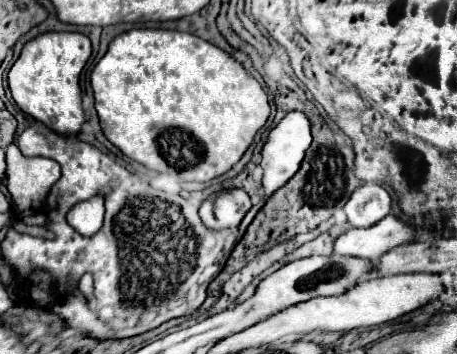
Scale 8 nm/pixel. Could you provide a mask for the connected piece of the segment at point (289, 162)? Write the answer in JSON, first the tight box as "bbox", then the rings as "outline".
{"bbox":[261,111,311,199],"outline":[[[299,111],[287,113],[277,123],[277,127],[267,135],[267,141],[265,141],[263,149],[261,149],[263,195],[265,195],[265,199],[271,197],[273,191],[277,191],[281,185],[285,185],[299,171],[299,165],[301,165],[303,155],[305,155],[309,145],[311,145],[311,125],[309,125],[309,119]]]}

